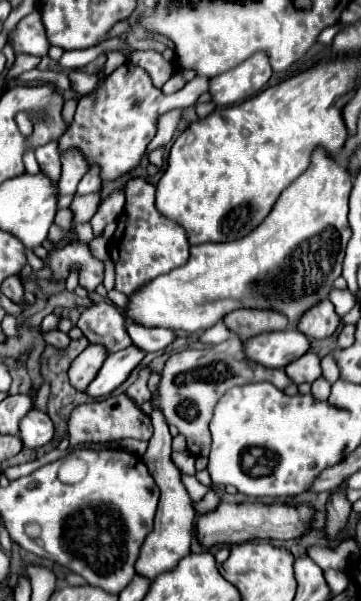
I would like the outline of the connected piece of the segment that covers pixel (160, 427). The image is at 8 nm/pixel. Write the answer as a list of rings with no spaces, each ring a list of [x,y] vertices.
[[[153,406],[151,420],[153,420],[155,434],[149,440],[147,452],[143,454],[143,462],[147,462],[147,468],[151,470],[151,476],[155,478],[155,482],[161,490],[161,498],[159,498],[159,506],[157,506],[155,528],[147,534],[147,538],[141,546],[139,560],[135,564],[137,574],[143,578],[149,578],[149,580],[153,580],[155,576],[159,576],[163,572],[173,570],[175,564],[179,564],[179,560],[191,552],[191,528],[193,528],[193,518],[195,518],[195,510],[191,508],[191,498],[189,498],[185,486],[181,484],[181,474],[175,468],[175,464],[171,462],[171,434],[169,434],[169,426],[167,426],[159,406]]]

